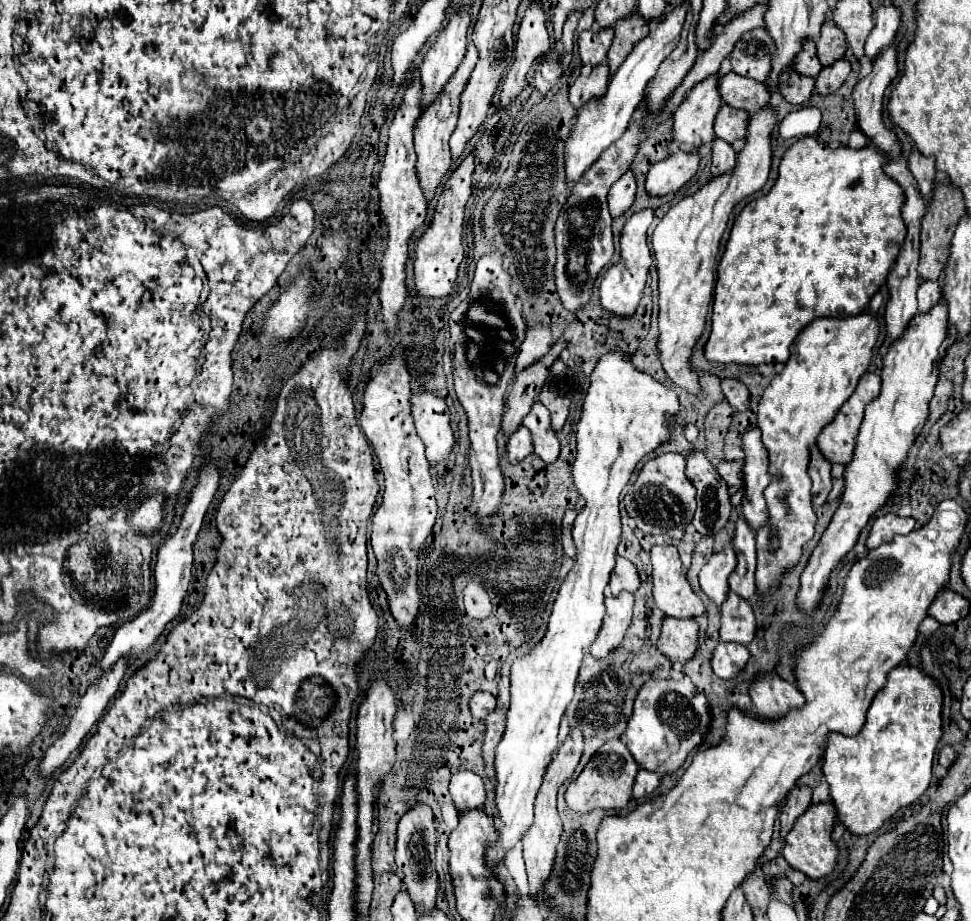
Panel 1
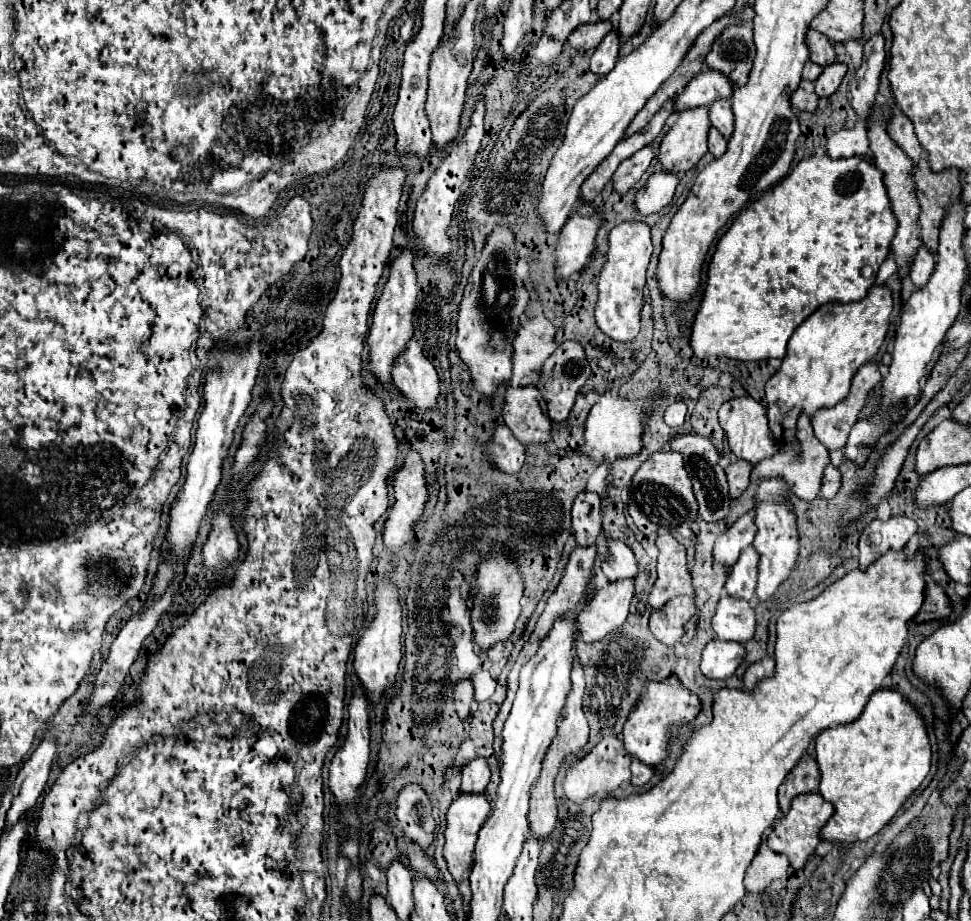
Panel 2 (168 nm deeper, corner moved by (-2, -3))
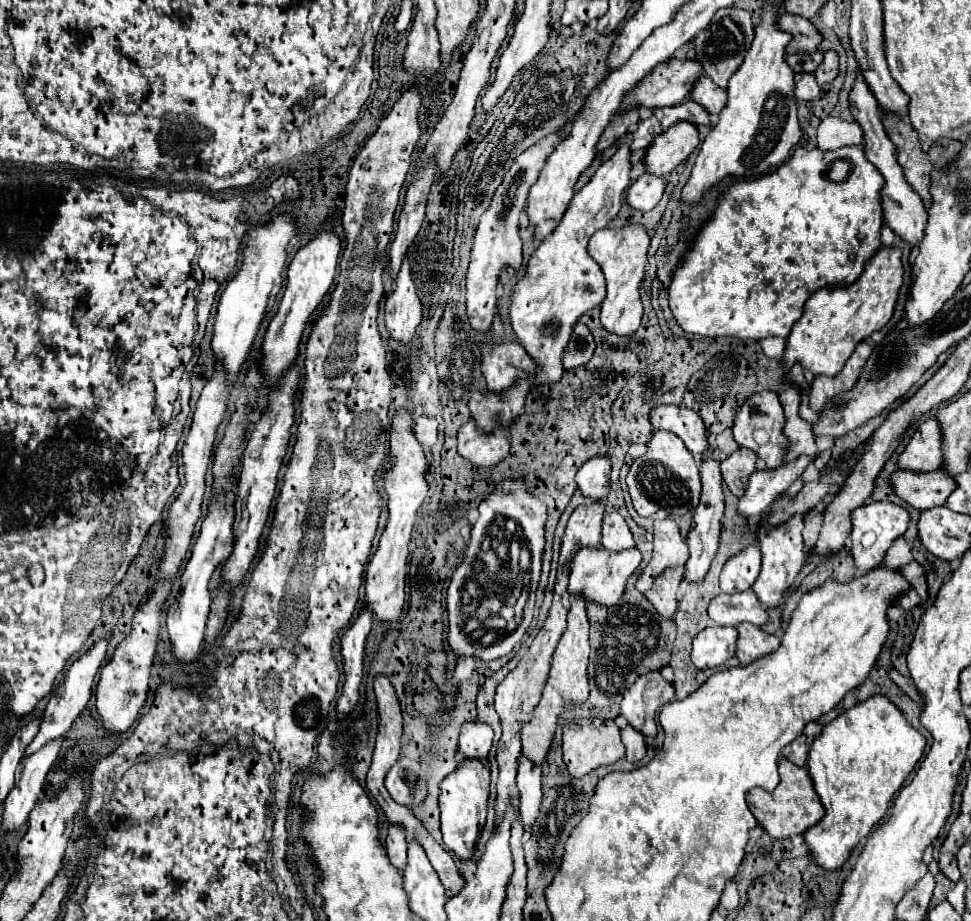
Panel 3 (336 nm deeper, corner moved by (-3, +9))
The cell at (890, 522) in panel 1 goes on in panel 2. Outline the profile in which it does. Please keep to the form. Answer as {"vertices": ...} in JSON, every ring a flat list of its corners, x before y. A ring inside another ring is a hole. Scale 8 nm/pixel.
{"vertices":[[891,516,889,520,873,520,859,538,859,568,865,570,871,562,883,556,887,550,905,548,907,540,917,532,917,524,911,518]]}

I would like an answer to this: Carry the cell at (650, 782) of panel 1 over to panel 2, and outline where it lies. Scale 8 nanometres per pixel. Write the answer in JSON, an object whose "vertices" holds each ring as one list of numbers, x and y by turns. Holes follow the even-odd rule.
{"vertices":[[633,760,633,764,631,764,631,772,633,772,631,784,633,784,635,788,641,788,641,786,645,786,645,784,651,780,651,776,653,776,653,770,651,770,649,766,641,764,639,760]]}

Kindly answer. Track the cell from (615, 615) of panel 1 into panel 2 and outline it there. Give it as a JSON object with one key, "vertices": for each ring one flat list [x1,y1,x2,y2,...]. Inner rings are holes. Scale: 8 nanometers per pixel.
{"vertices":[[619,580,607,588,599,588,593,596,589,612,581,614,581,640,597,642,609,632,621,628,629,616,629,602,633,598,633,580]]}

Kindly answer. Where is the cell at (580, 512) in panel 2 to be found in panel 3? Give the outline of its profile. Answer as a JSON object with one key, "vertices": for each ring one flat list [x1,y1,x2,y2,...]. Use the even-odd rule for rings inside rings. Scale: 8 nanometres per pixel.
{"vertices":[[594,456,582,464,576,474,578,488,586,500,606,500,610,490,610,456]]}

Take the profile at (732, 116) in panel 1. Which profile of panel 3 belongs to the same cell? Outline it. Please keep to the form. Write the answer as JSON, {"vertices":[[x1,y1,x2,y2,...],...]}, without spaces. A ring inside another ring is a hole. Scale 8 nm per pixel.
{"vertices":[[704,74,694,82,694,86,690,90,690,98,694,102,698,102,700,106,704,106,706,112,710,112,710,114,720,114,722,108,726,106,726,90,718,88]]}

